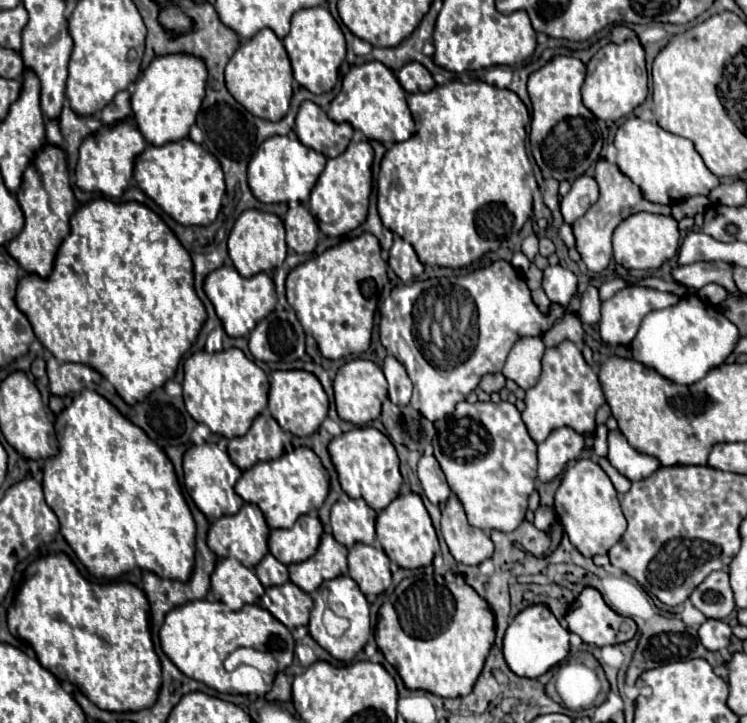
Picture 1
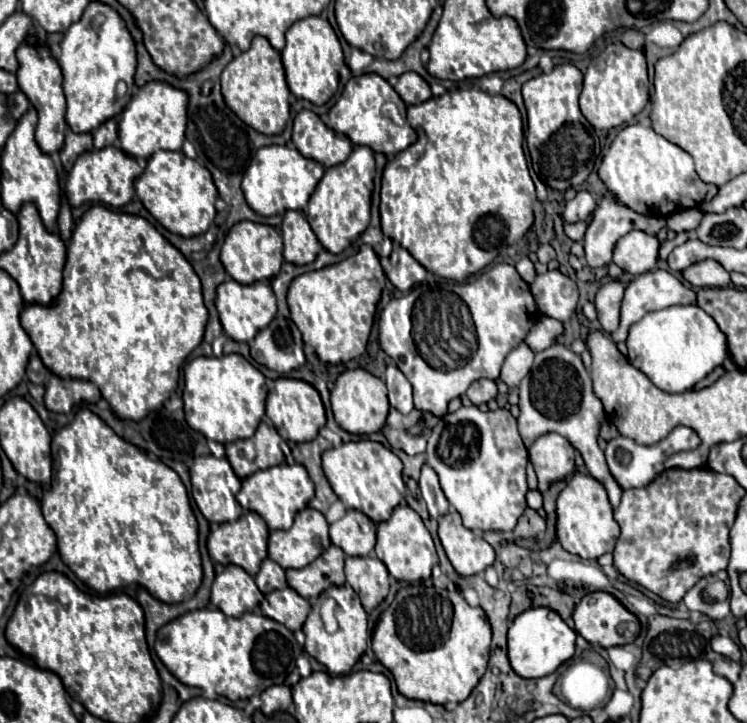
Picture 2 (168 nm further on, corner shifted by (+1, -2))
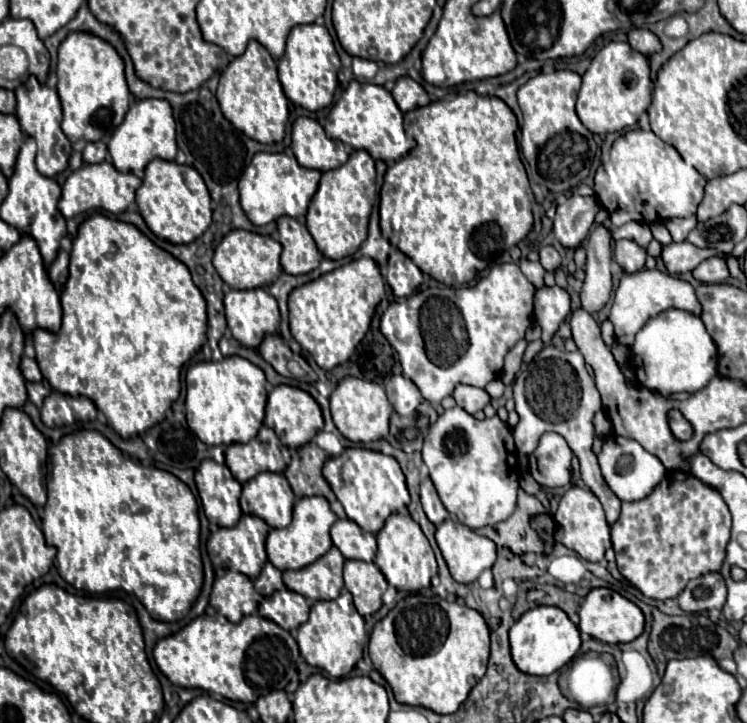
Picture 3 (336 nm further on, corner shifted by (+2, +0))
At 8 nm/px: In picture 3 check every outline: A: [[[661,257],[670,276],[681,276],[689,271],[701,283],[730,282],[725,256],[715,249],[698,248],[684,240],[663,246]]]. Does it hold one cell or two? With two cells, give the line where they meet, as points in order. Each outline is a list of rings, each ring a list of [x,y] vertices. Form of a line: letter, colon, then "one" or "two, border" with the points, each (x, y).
A: two, border (721, 255), (709, 256), (702, 260), (691, 272)

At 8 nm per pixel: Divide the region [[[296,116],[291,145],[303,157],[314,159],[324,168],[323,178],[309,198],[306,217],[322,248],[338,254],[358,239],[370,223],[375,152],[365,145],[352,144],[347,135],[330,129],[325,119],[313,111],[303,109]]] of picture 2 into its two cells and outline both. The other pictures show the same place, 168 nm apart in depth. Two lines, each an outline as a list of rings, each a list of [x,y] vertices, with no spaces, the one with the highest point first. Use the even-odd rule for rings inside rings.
[[[308,109],[293,119],[291,145],[307,157],[321,163],[323,168],[343,163],[351,154],[354,144],[344,133],[333,131],[325,119]]]
[[[356,144],[343,163],[324,168],[323,178],[309,198],[306,217],[322,248],[331,253],[341,253],[370,223],[373,178],[376,175],[374,153],[370,147]]]

